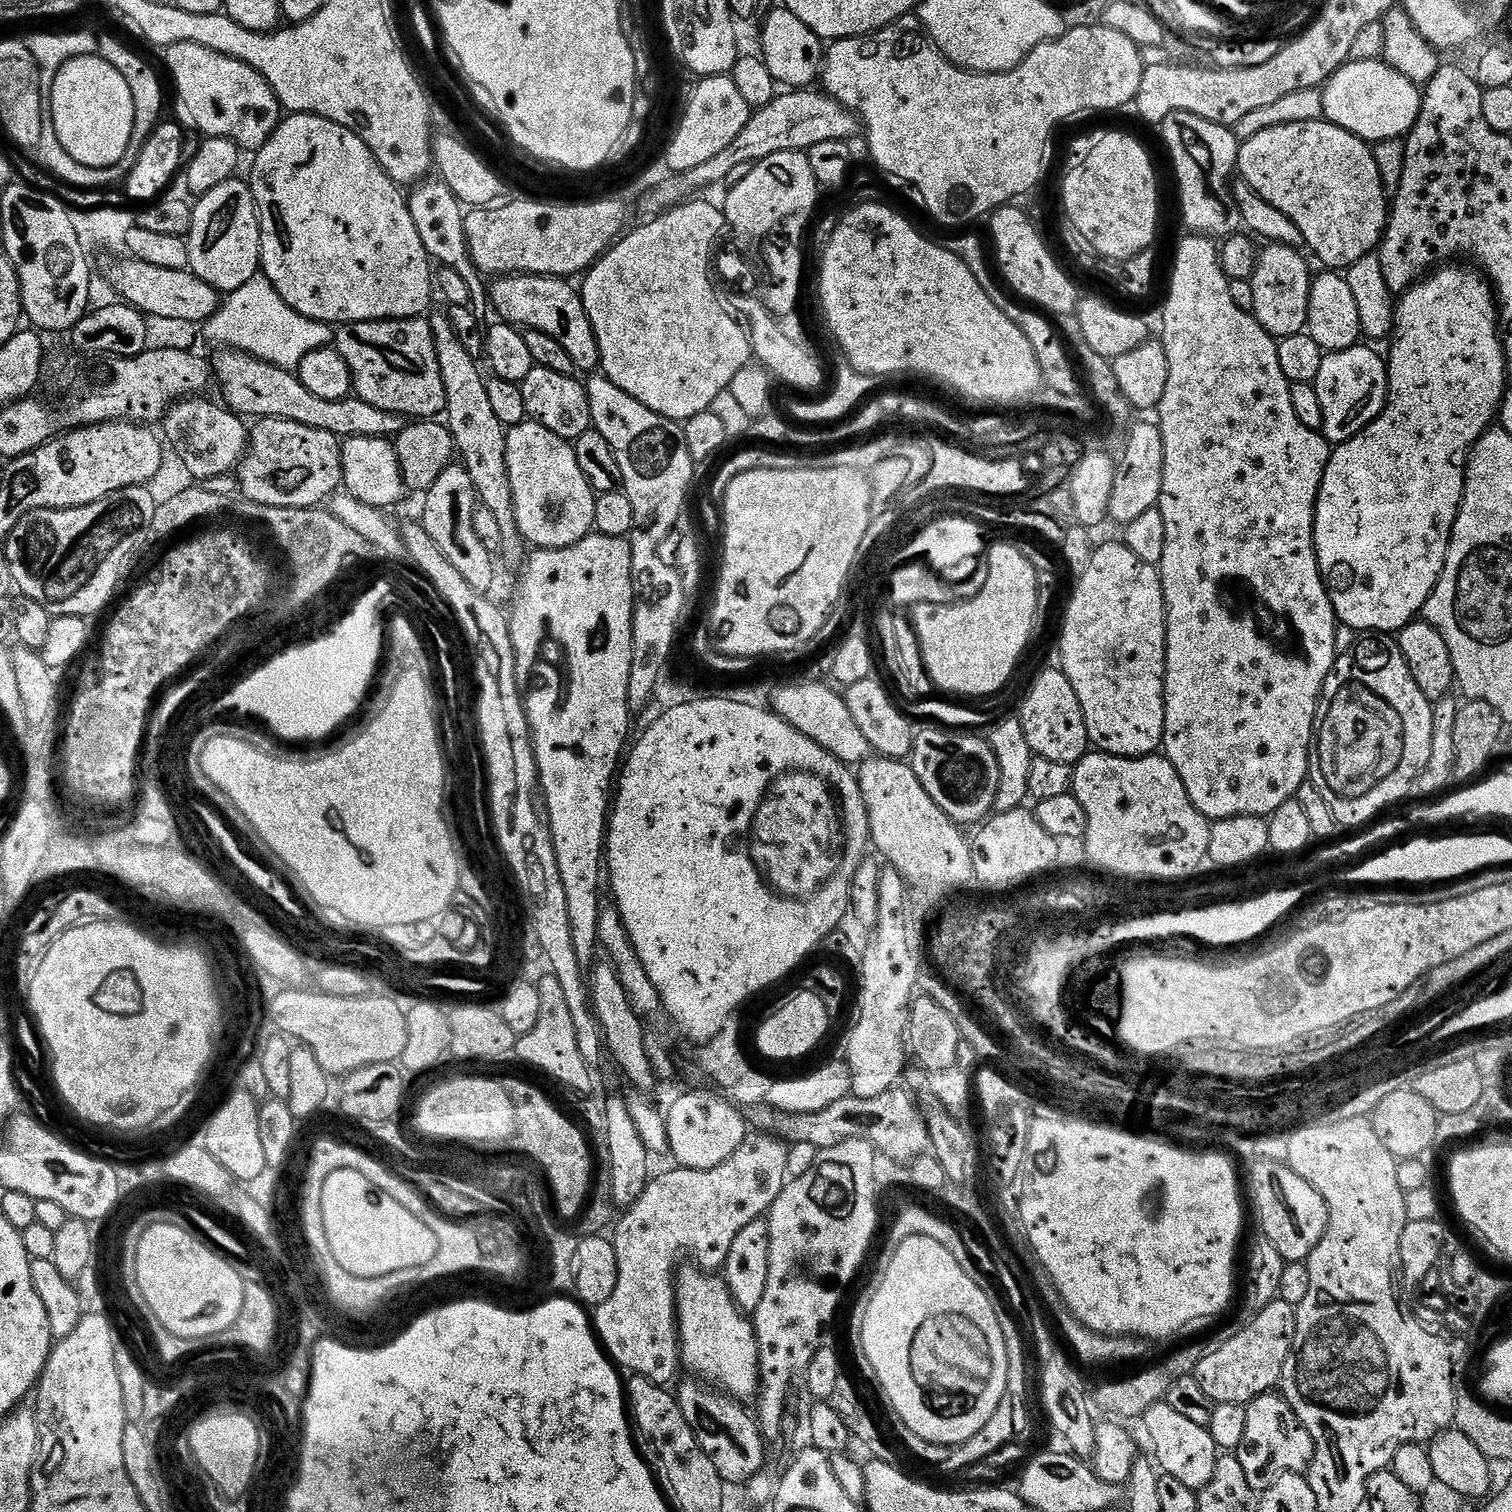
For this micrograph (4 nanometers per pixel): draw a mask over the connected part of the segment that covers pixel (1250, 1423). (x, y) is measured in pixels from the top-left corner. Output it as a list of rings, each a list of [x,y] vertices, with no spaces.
[[[1265,1394],[1247,1406],[1246,1434],[1242,1434],[1242,1442],[1234,1449],[1234,1454],[1238,1462],[1242,1462],[1242,1471],[1246,1473],[1250,1486],[1263,1490],[1285,1472],[1307,1473],[1316,1453],[1314,1442],[1283,1395]]]

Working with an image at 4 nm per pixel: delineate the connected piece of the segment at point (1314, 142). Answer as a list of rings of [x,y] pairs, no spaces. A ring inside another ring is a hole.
[[[1315,120],[1314,122],[1290,122],[1286,126],[1270,126],[1270,130],[1262,130],[1262,134],[1254,134],[1254,138],[1243,141],[1240,145],[1240,153],[1236,159],[1236,167],[1243,183],[1248,184],[1259,196],[1266,198],[1274,210],[1282,210],[1298,230],[1302,230],[1302,238],[1307,251],[1317,256],[1328,270],[1347,270],[1354,262],[1373,255],[1379,249],[1380,241],[1384,239],[1384,229],[1388,227],[1388,213],[1390,211],[1390,196],[1384,190],[1382,174],[1378,174],[1378,162],[1374,162],[1372,153],[1373,145],[1367,140],[1350,134],[1350,130],[1342,130],[1342,126],[1334,126],[1329,120]]]

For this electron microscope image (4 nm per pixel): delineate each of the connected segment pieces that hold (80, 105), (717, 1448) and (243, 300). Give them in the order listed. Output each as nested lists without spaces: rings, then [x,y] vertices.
[[[99,54],[66,62],[54,78],[50,105],[58,141],[84,166],[113,168],[126,154],[134,134],[134,95],[126,79]]]
[[[692,1378],[681,1386],[678,1399],[686,1422],[690,1422],[690,1430],[694,1430],[694,1438],[698,1438],[698,1446],[706,1450],[710,1462],[714,1462],[714,1470],[718,1470],[725,1485],[744,1486],[761,1475],[766,1441],[755,1415],[744,1409],[747,1407]]]
[[[257,274],[246,286],[238,286],[238,290],[223,297],[219,310],[204,321],[202,336],[212,344],[224,344],[220,346],[225,349],[245,352],[279,368],[296,370],[306,354],[333,343],[334,328],[321,320],[306,318],[306,314],[298,314],[263,274]]]

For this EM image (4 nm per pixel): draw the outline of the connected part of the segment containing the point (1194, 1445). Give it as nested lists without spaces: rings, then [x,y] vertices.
[[[1191,1375],[1178,1378],[1178,1382],[1170,1386],[1167,1401],[1150,1406],[1142,1418],[1142,1425],[1152,1443],[1151,1455],[1159,1471],[1197,1490],[1206,1487],[1210,1478],[1214,1478],[1218,1459],[1216,1443],[1207,1430],[1213,1407],[1214,1401],[1208,1397],[1206,1390],[1202,1390],[1202,1386],[1198,1386],[1195,1375]]]

